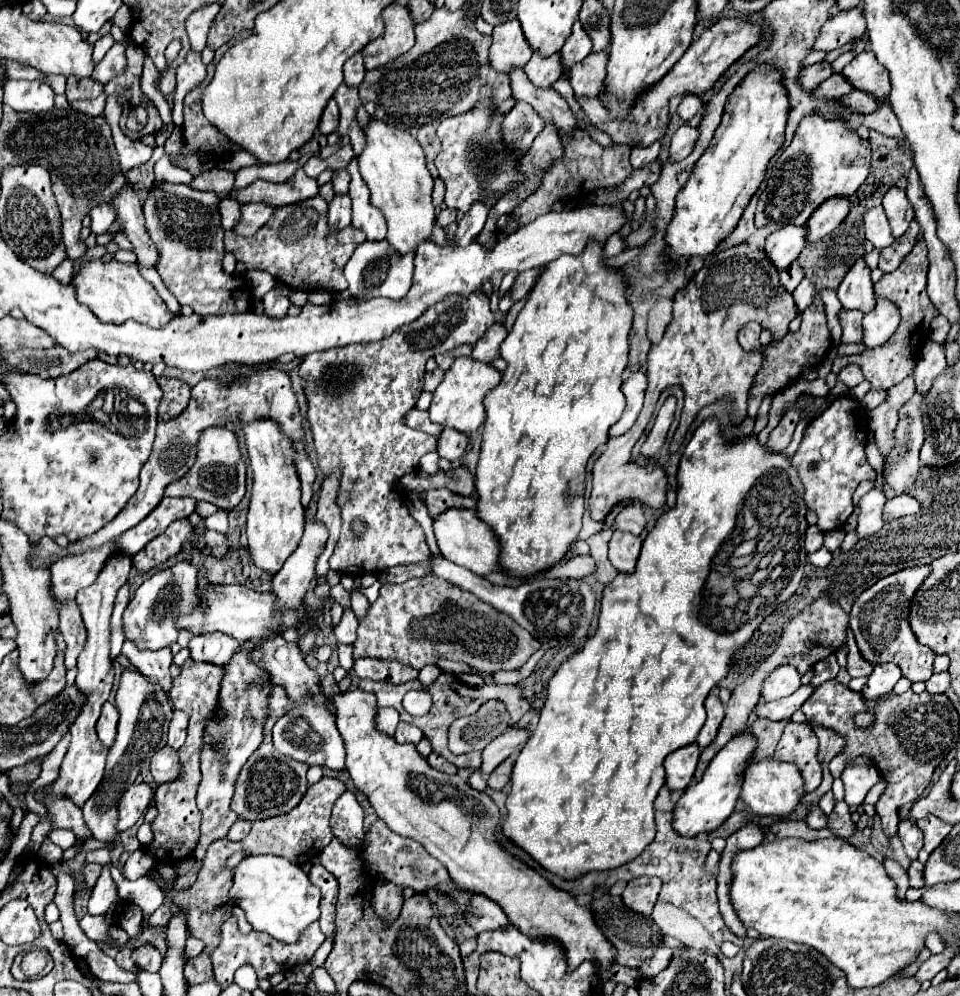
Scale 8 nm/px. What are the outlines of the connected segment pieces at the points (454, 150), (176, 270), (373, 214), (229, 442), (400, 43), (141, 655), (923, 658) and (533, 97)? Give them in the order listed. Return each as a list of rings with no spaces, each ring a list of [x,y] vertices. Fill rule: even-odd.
[[[482,88],[480,90],[480,102],[462,116],[454,116],[454,118],[444,118],[444,122],[440,122],[438,126],[438,136],[442,138],[442,152],[436,156],[436,168],[440,172],[442,182],[446,184],[446,206],[448,208],[456,208],[466,212],[470,208],[470,204],[474,200],[480,200],[484,204],[488,204],[490,208],[494,206],[494,202],[512,186],[514,180],[520,180],[518,176],[518,162],[514,162],[514,154],[510,154],[510,150],[502,144],[502,136],[500,136],[500,122],[502,118],[492,118],[492,102],[490,102],[490,88]]]
[[[154,182],[146,188],[142,204],[146,230],[160,250],[160,262],[154,268],[176,300],[192,306],[196,314],[244,314],[250,312],[252,292],[244,278],[224,272],[224,236],[214,236],[214,222],[220,222],[218,204],[220,198],[214,192],[200,192],[188,184]]]
[[[352,158],[348,164],[350,174],[350,190],[348,196],[352,198],[352,226],[366,232],[368,240],[384,240],[386,238],[386,220],[380,214],[378,208],[370,204],[370,192],[364,184],[360,170],[358,170],[358,158]]]
[[[210,426],[200,434],[198,438],[198,454],[192,470],[180,478],[180,482],[172,482],[168,490],[164,490],[166,496],[190,496],[196,500],[206,500],[212,504],[218,504],[224,510],[232,510],[246,492],[246,464],[240,462],[240,450],[236,436],[222,426]]]
[[[390,4],[382,12],[382,18],[386,22],[384,36],[376,38],[376,42],[370,42],[362,50],[366,70],[386,66],[414,46],[414,20],[408,6]]]
[[[124,640],[122,654],[132,662],[134,668],[138,668],[142,674],[148,674],[150,678],[156,678],[164,690],[170,690],[172,676],[170,676],[170,664],[172,664],[172,652],[170,648],[160,650],[140,650],[134,642]]]
[[[924,564],[880,578],[872,588],[868,588],[858,596],[858,600],[852,606],[850,624],[848,624],[856,636],[856,644],[860,652],[868,662],[872,664],[894,662],[902,668],[902,676],[906,676],[912,682],[926,682],[932,676],[932,664],[936,658],[936,654],[928,650],[928,646],[916,642],[916,634],[912,634],[908,622],[908,610],[912,606],[910,600],[930,572],[932,566]]]
[[[522,68],[510,70],[508,76],[512,86],[512,96],[516,100],[528,102],[544,120],[552,120],[558,130],[572,132],[574,128],[578,128],[576,118],[570,112],[566,100],[554,88],[540,90],[538,86],[532,86],[532,82],[528,82],[528,76],[524,74]]]

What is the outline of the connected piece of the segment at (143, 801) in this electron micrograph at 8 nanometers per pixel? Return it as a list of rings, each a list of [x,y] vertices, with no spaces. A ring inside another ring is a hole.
[[[132,784],[122,800],[120,800],[120,820],[118,820],[118,832],[128,830],[152,804],[154,800],[154,790],[148,784]]]

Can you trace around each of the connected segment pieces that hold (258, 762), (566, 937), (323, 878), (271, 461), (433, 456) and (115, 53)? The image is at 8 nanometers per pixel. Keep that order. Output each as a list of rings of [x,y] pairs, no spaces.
[[[270,684],[268,716],[264,722],[264,742],[254,750],[254,754],[248,758],[248,762],[240,770],[240,776],[236,780],[236,792],[234,792],[234,798],[230,804],[232,810],[238,814],[238,818],[242,818],[242,820],[256,822],[256,820],[286,814],[294,806],[298,806],[298,802],[302,800],[302,796],[308,788],[308,780],[306,780],[308,766],[304,766],[304,762],[296,762],[284,754],[278,754],[272,746],[272,726],[276,720],[280,720],[284,714],[288,714],[288,710],[292,710],[292,700],[284,694],[282,686]]]
[[[348,690],[344,694],[332,696],[332,702],[336,704],[336,710],[338,710],[336,726],[344,738],[344,744],[346,744],[346,768],[348,768],[356,788],[368,796],[376,814],[388,824],[388,828],[400,836],[420,842],[430,856],[438,858],[448,868],[450,878],[462,890],[484,894],[490,900],[494,900],[496,904],[500,904],[502,910],[506,912],[508,920],[516,928],[520,928],[524,934],[538,936],[538,938],[552,936],[552,938],[560,940],[562,946],[566,948],[570,970],[574,970],[584,960],[598,962],[600,976],[604,980],[608,980],[608,968],[612,966],[614,952],[612,952],[612,946],[608,944],[608,940],[604,938],[604,934],[600,932],[600,928],[596,926],[590,906],[580,906],[568,892],[552,886],[546,878],[540,876],[538,870],[530,868],[520,858],[512,856],[496,840],[494,828],[500,824],[500,812],[498,812],[498,806],[494,804],[494,800],[488,794],[478,792],[472,786],[468,786],[468,782],[464,782],[458,774],[448,776],[448,774],[442,774],[442,772],[434,770],[432,766],[428,766],[426,758],[422,758],[416,752],[416,746],[412,746],[412,744],[400,746],[394,742],[392,736],[378,732],[372,724],[372,718],[378,710],[374,694],[364,692],[364,690]]]
[[[320,864],[312,866],[312,870],[308,872],[308,878],[312,880],[312,884],[316,884],[322,890],[320,928],[322,928],[322,932],[328,938],[332,938],[336,934],[336,926],[334,926],[334,918],[336,918],[336,894],[338,894],[336,878],[332,878],[332,874],[328,874],[328,870],[324,870]]]
[[[258,418],[252,422],[240,422],[244,442],[252,466],[252,498],[248,508],[248,548],[254,564],[270,574],[276,574],[284,560],[296,550],[300,534],[304,532],[304,508],[300,504],[300,478],[296,472],[294,456],[296,448],[292,440],[284,436],[280,424],[272,418]]]
[[[430,452],[428,456],[424,456],[424,458],[420,460],[420,470],[428,472],[428,474],[436,474],[436,472],[440,470],[440,468],[438,468],[438,460],[440,460],[438,452]]]
[[[116,42],[108,52],[106,56],[96,64],[94,72],[92,72],[92,78],[98,80],[98,82],[110,82],[112,78],[120,76],[126,72],[126,54],[124,54],[124,48],[120,42]]]

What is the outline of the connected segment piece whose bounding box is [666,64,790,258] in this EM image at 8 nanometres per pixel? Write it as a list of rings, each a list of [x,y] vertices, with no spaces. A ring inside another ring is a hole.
[[[760,64],[728,96],[714,140],[676,198],[676,212],[666,234],[670,258],[706,256],[736,228],[744,208],[764,180],[770,158],[784,144],[790,102],[782,78],[776,66]]]

